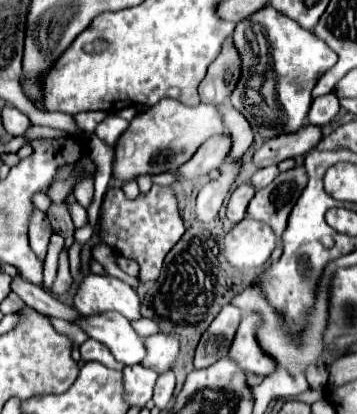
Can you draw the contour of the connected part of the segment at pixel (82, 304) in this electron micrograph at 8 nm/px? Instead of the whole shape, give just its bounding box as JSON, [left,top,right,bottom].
[74,273,140,319]

